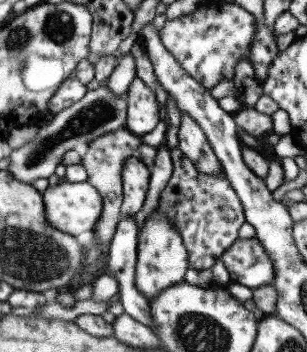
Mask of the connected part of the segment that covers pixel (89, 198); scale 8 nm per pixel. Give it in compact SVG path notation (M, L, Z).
M60 180L56 186L48 186L41 193L41 197L46 221L54 229L73 237L80 234L80 232L86 232L86 230L92 231L96 220L100 218L100 212L102 212L100 193L88 184L87 181L70 183Z

